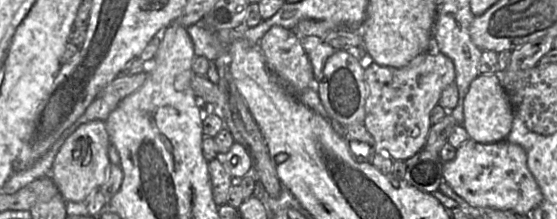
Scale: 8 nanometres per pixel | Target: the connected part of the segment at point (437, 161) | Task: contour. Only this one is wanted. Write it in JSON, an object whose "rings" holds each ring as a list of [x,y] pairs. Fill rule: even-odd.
{"rings":[[[422,149],[406,161],[404,179],[422,192],[432,194],[443,181],[443,164],[440,155]]]}

